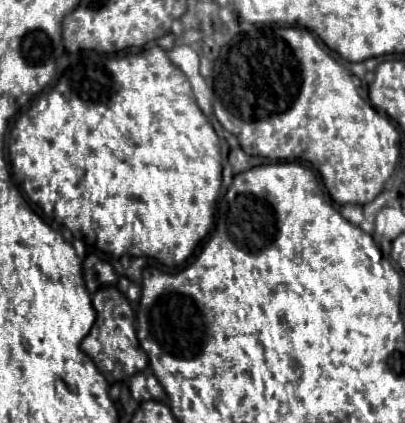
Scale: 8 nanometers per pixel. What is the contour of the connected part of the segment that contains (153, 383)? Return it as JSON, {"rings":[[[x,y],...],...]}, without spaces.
{"rings":[[[150,375],[150,377],[148,377],[148,383],[146,383],[146,387],[148,387],[148,391],[150,391],[152,399],[156,399],[156,401],[166,401],[166,393],[164,393],[162,385],[158,383],[158,379],[156,379],[154,375]]]}

